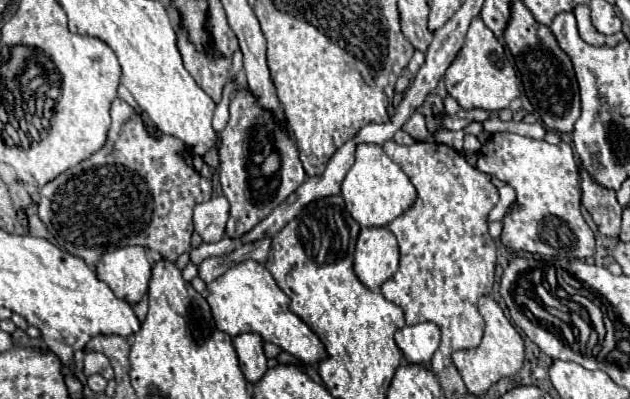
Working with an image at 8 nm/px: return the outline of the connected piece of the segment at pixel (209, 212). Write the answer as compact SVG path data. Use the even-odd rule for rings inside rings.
M223 195L211 197L207 203L195 205L195 213L193 213L195 231L207 243L219 241L225 235L227 217L229 217L229 201Z

